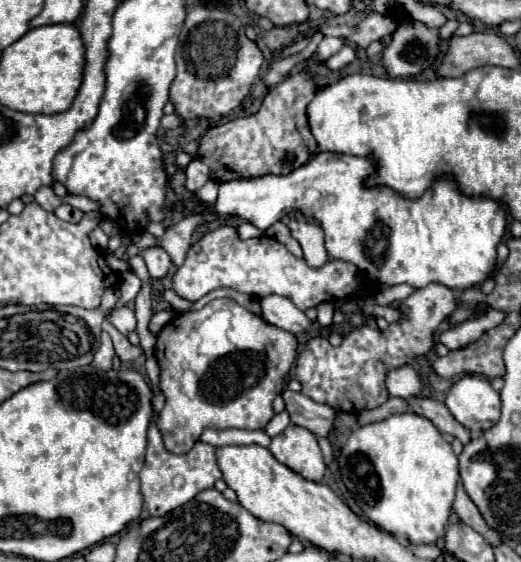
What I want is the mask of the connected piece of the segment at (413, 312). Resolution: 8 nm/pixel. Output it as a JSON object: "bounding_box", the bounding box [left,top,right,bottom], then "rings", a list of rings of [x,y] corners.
{"bounding_box":[297,284,455,412],"rings":[[[431,284],[427,288],[415,290],[409,298],[405,298],[399,304],[399,312],[401,312],[401,320],[389,324],[387,330],[379,330],[375,326],[363,324],[353,328],[349,334],[343,336],[343,342],[339,346],[331,346],[329,340],[325,336],[315,336],[307,342],[307,346],[303,348],[303,352],[297,358],[297,380],[301,382],[301,392],[305,396],[309,396],[315,402],[327,404],[335,410],[341,412],[363,412],[363,410],[373,410],[379,408],[385,400],[387,400],[387,388],[385,388],[385,378],[387,372],[401,368],[405,364],[409,364],[411,360],[419,358],[419,356],[429,356],[433,352],[435,346],[435,338],[437,338],[437,328],[439,324],[455,310],[455,292],[449,290],[447,286],[439,286],[439,284]]]}

